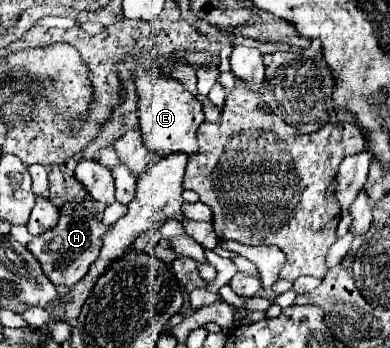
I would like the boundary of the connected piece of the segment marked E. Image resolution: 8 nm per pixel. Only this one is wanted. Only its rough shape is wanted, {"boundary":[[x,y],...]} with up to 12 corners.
{"boundary":[[131,67],[139,127],[159,157],[197,153],[201,101],[159,67]]}

